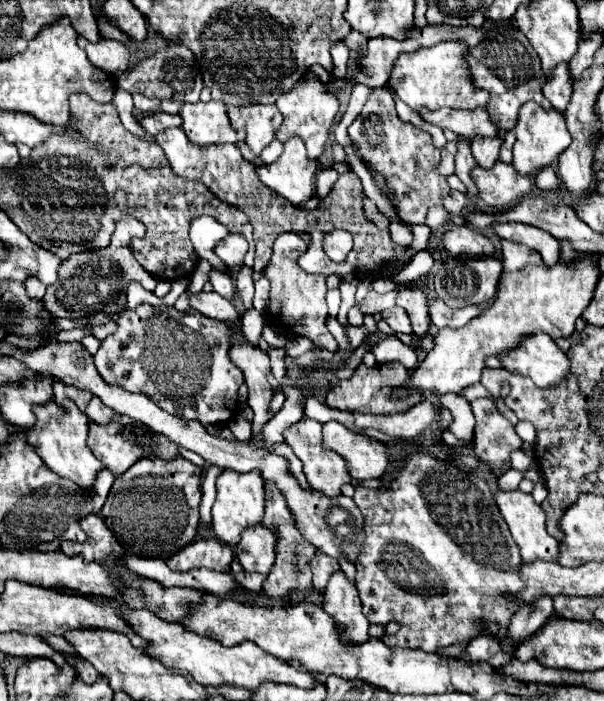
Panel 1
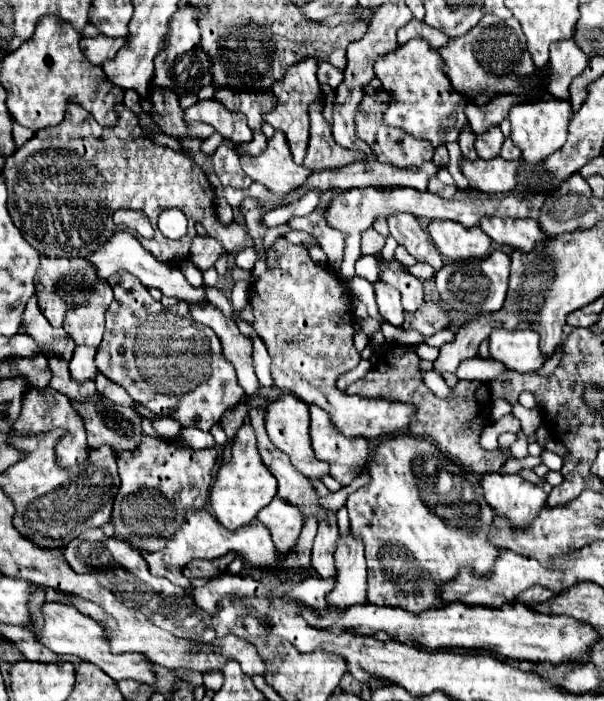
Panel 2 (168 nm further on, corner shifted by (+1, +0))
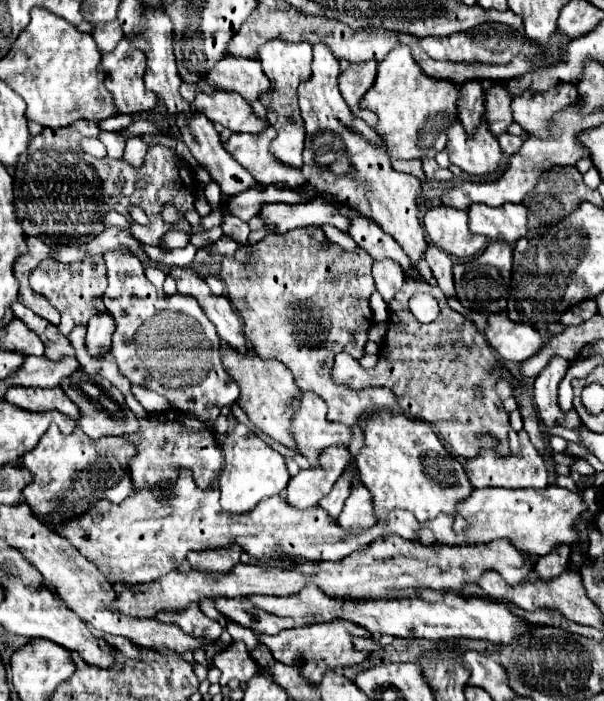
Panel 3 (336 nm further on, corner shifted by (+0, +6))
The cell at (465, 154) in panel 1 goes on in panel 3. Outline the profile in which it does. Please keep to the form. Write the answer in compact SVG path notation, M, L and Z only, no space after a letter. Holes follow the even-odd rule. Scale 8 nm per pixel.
M464 82L462 84L462 98L458 100L460 120L468 132L472 132L480 116L484 114L484 84L482 82Z

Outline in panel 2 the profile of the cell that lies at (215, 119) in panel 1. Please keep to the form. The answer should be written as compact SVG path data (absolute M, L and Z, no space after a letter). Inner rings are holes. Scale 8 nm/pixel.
M215 98L199 100L185 110L185 122L205 122L211 124L223 138L231 142L247 142L251 140L251 130L245 124L245 116L239 112L229 112Z

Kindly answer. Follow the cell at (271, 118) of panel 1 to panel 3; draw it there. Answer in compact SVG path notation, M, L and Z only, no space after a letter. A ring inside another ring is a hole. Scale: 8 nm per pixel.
M224 54L218 64L210 70L208 80L216 78L218 84L212 84L220 90L238 92L248 104L256 102L262 92L270 88L270 80L262 72L258 58L242 58L234 54Z

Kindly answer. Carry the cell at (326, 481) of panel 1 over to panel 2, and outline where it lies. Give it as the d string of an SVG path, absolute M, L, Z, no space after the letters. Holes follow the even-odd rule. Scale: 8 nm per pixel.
M291 394L279 396L265 412L265 428L267 428L267 436L271 438L271 442L279 450L289 454L293 466L301 474L305 474L311 480L321 480L323 476L329 474L329 464L325 464L323 460L317 460L317 456L313 456L313 448L309 444L309 406L305 402L297 400Z

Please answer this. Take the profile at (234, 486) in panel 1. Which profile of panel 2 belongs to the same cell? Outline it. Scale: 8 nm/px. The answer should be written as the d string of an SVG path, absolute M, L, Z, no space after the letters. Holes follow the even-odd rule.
M243 424L239 428L231 450L233 450L233 456L231 456L229 464L219 468L217 480L209 494L209 502L213 506L215 518L233 532L233 530L249 524L257 516L257 512L273 500L273 496L277 494L277 480L259 458L255 432L253 432L251 424Z

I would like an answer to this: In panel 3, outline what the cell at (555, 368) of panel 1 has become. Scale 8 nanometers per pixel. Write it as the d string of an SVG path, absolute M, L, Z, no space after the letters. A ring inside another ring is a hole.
M506 312L490 314L486 322L486 340L506 362L520 364L542 348L540 334L528 324L508 320Z

